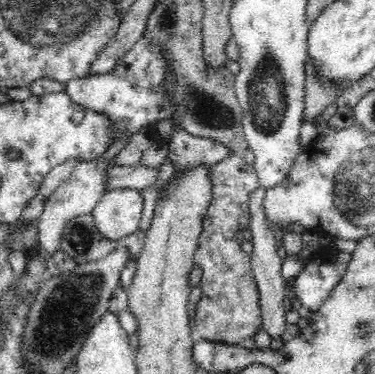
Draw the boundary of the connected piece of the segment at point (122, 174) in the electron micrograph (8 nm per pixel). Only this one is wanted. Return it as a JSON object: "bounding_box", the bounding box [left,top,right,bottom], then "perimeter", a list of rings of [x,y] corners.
{"bounding_box":[105,164,159,191],"perimeter":[[[134,164],[134,166],[114,165],[107,170],[105,187],[108,191],[114,189],[134,188],[144,190],[154,184],[158,176],[159,168],[152,168],[145,164]]]}

